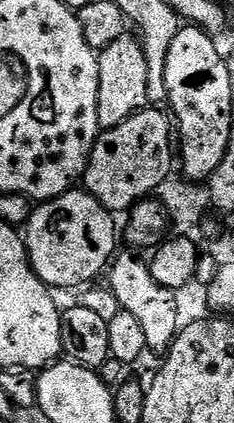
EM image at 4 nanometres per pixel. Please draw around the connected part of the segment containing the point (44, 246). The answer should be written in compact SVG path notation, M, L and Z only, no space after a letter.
M72 188L61 196L36 205L25 227L27 256L35 274L48 288L55 286L83 286L91 282L99 273L108 269L115 250L115 222L112 211L106 210L94 196L83 188Z

